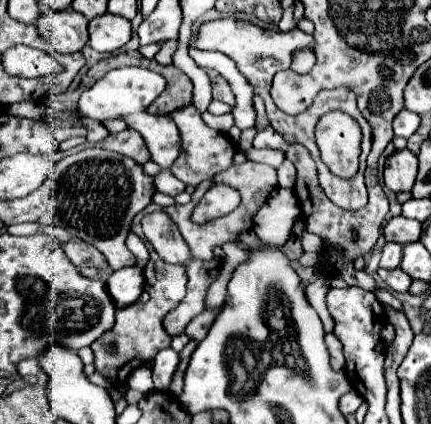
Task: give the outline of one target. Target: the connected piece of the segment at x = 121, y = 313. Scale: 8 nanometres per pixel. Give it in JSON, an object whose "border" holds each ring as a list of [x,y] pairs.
{"border":[[[151,253],[149,263],[143,269],[143,277],[145,277],[145,291],[151,295],[151,299],[141,305],[141,307],[125,307],[125,309],[117,309],[115,313],[115,325],[113,329],[109,329],[107,333],[103,333],[103,337],[99,337],[99,341],[95,341],[91,345],[93,353],[95,353],[95,367],[101,375],[105,375],[115,389],[111,389],[111,397],[119,399],[121,393],[121,383],[127,381],[127,377],[131,375],[133,369],[145,365],[149,359],[155,357],[155,353],[159,353],[159,349],[169,347],[171,343],[171,335],[163,329],[163,317],[175,309],[179,305],[179,301],[185,297],[185,285],[187,285],[187,273],[183,265],[169,265],[163,259],[159,259],[155,253]]]}

